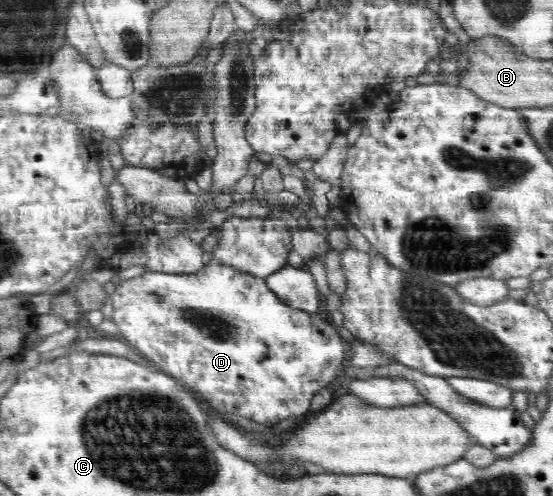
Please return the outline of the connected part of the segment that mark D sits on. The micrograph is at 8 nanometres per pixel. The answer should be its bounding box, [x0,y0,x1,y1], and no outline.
[110,259,533,459]

